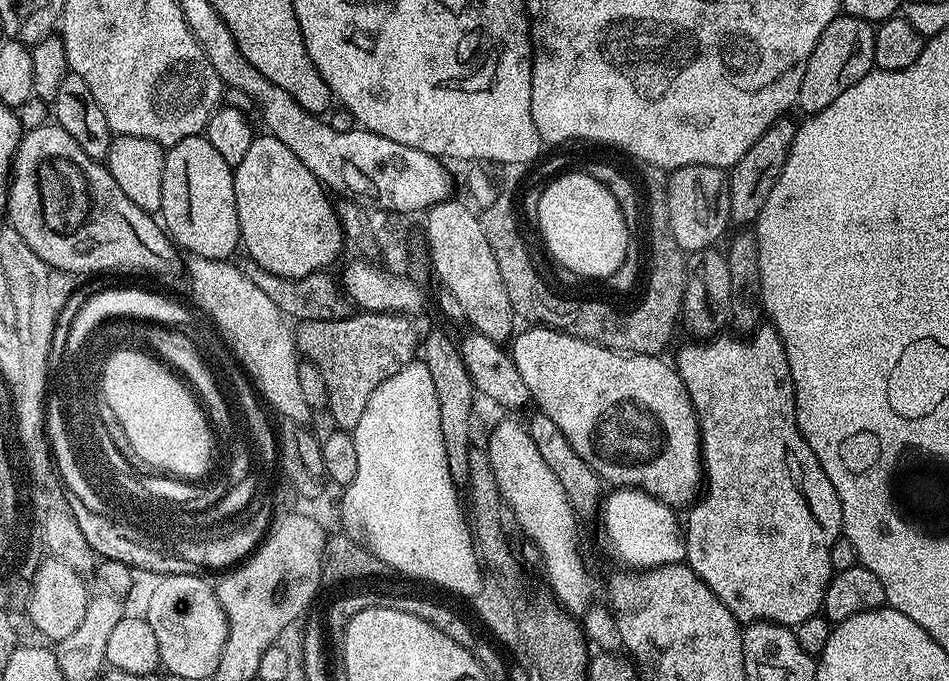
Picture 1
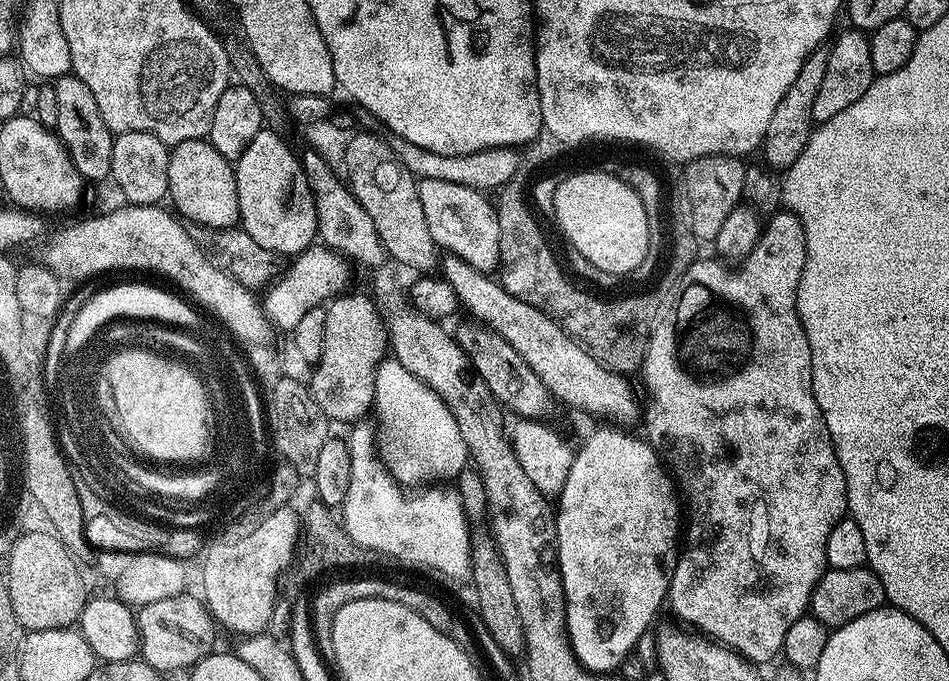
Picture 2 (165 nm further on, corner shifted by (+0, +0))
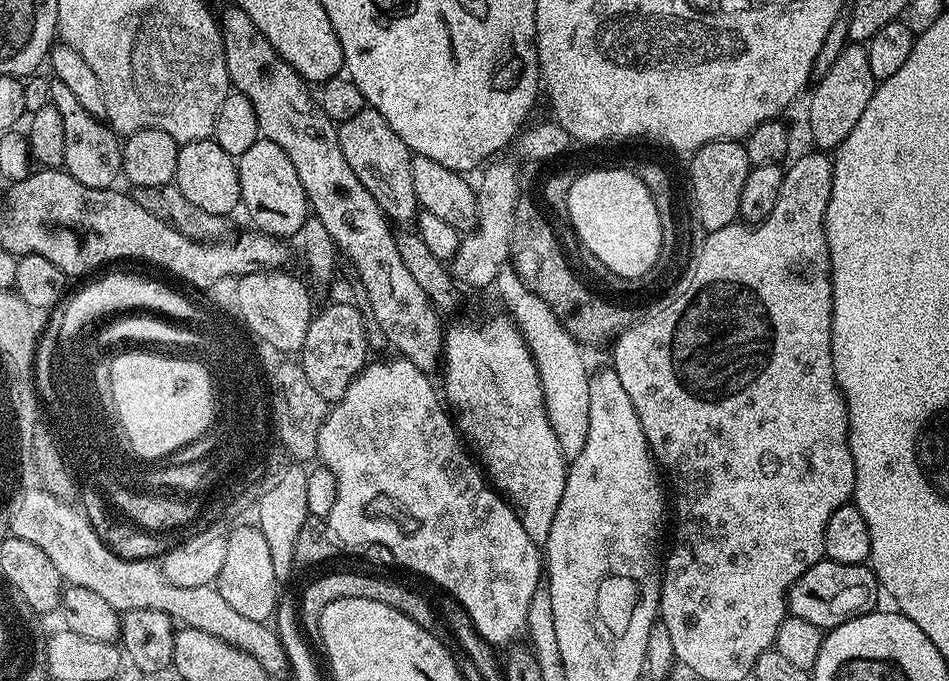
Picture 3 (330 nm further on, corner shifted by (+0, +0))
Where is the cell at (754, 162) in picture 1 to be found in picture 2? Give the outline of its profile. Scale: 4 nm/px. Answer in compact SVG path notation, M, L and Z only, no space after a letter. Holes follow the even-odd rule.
M821 46L812 52L810 58L803 63L793 85L787 90L782 101L778 102L773 117L764 135L764 143L760 147L764 154L763 163L774 172L787 171L788 167L797 161L802 154L806 142L814 131L812 112L814 98L818 96L818 89L822 86L823 75L826 74L826 62L828 61L828 48Z

